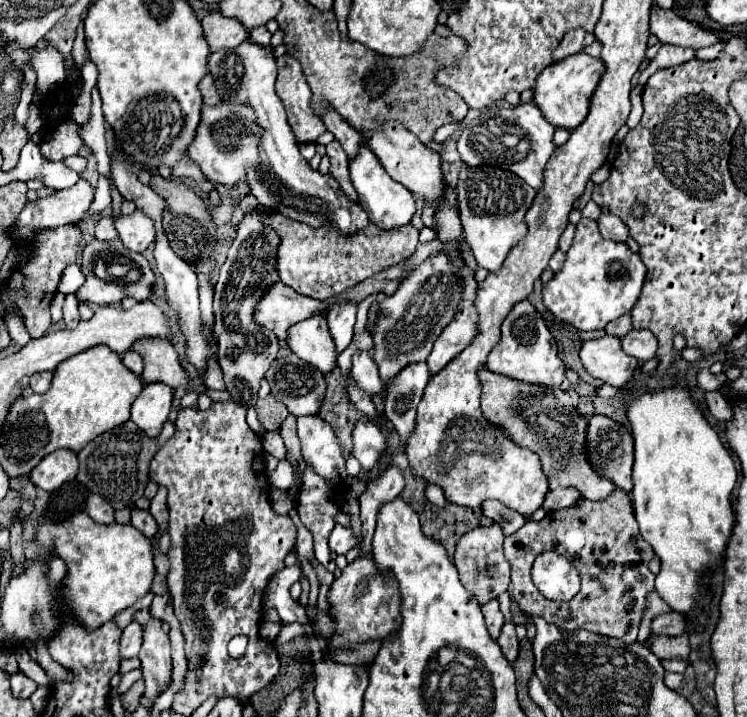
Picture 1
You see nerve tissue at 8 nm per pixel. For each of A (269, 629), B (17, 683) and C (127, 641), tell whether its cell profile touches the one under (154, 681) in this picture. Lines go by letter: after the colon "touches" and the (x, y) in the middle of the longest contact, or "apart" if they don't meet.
A: apart
B: apart
C: touches (142, 641)

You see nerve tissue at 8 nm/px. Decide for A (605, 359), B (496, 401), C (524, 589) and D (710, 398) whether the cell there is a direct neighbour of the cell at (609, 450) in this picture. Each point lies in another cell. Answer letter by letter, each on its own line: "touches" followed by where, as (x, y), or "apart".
A: apart
B: touches (589, 462)
C: touches (623, 490)
D: apart

